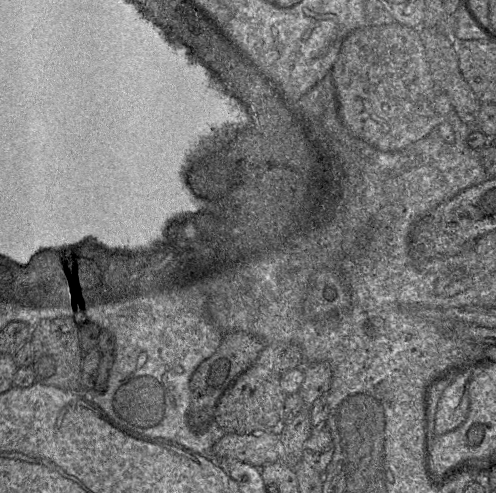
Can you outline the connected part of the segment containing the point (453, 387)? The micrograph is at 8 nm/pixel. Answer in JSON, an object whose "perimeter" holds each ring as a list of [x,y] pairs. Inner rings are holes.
{"perimeter":[[[477,368],[457,372],[455,379],[447,386],[438,403],[434,432],[442,435],[460,427],[469,414],[469,385]]]}

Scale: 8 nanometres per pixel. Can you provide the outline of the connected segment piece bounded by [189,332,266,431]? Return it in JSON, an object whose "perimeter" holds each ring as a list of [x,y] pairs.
{"perimeter":[[[245,332],[226,334],[217,352],[204,362],[191,382],[192,402],[189,409],[189,424],[195,431],[204,431],[213,421],[218,403],[233,383],[251,368],[266,344]]]}

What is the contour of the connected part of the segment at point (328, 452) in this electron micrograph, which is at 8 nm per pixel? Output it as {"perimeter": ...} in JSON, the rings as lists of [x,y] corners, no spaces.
{"perimeter":[[[326,424],[313,428],[304,445],[303,460],[317,472],[324,474],[332,461],[333,453],[333,441]]]}

